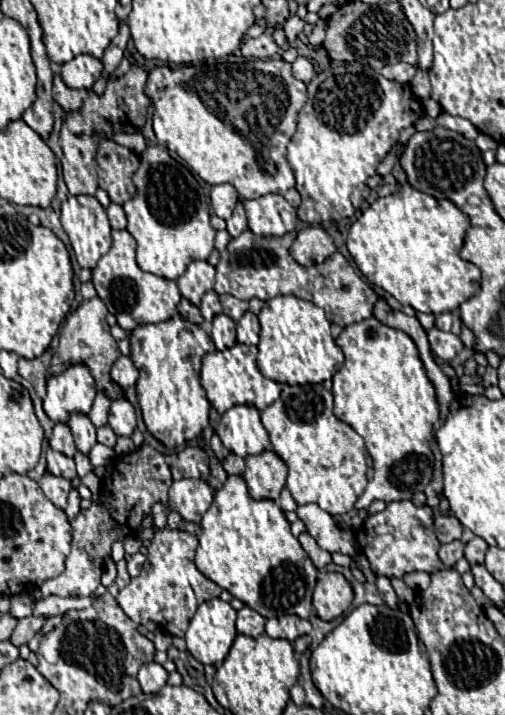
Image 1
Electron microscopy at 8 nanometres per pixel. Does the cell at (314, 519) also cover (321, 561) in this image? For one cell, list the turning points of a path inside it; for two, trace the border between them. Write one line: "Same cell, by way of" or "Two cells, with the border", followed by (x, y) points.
Two cells, with the border (306, 531), (313, 538), (315, 538), (315, 540), (319, 543), (319, 546), (321, 546), (321, 548), (328, 550), (332, 554)

